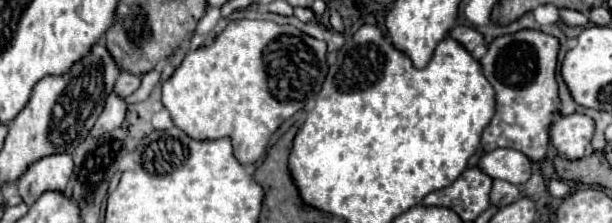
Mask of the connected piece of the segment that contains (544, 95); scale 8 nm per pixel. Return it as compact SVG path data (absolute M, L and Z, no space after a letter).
M530 28L500 36L488 46L480 62L484 76L496 90L496 114L482 134L482 148L486 152L494 148L518 148L530 160L544 158L550 142L548 132L560 104L556 80L558 52L560 40L556 36Z

